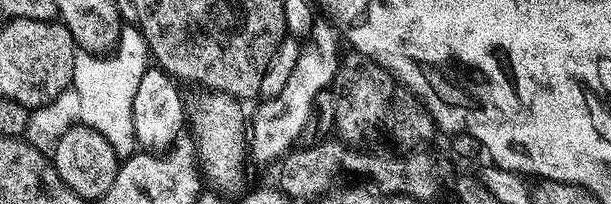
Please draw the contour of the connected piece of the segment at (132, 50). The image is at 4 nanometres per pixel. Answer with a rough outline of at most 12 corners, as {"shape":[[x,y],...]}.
{"shape":[[121,29],[112,53],[80,50],[71,87],[82,124],[121,159],[138,146],[133,99],[146,40]]}

